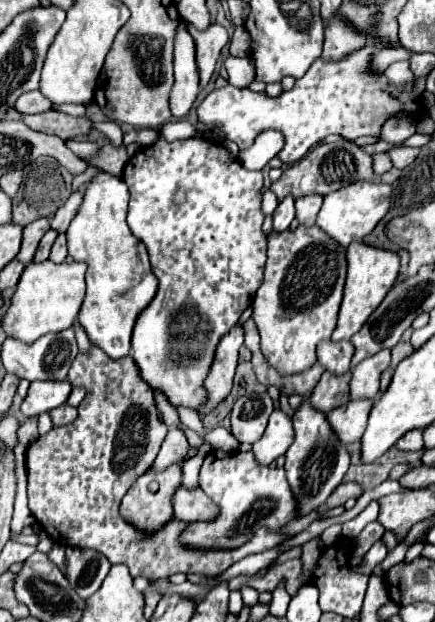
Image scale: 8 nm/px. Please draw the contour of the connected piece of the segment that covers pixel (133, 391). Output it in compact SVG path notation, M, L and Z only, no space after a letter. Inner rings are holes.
M91 345L87 353L79 353L69 369L67 375L69 383L73 387L84 387L87 391L85 399L79 405L79 417L65 427L53 427L49 433L39 436L27 448L26 464L29 485L29 509L35 515L41 529L59 545L63 547L89 547L99 553L103 553L111 563L123 563L129 567L133 577L145 577L149 581L159 577L169 577L173 573L205 573L205 575L221 575L229 565L235 561L261 553L267 549L273 549L283 541L281 531L267 531L259 529L249 543L245 543L239 549L233 551L195 551L183 547L177 537L185 529L183 521L173 519L169 525L165 525L159 533L153 537L145 537L139 531L135 531L131 525L127 525L119 515L119 503L127 489L135 483L135 479L145 471L145 467L151 467L155 461L161 443L167 435L167 425L161 419L157 407L153 389L141 381L141 371L137 369L137 363L133 357L123 359L109 359L99 347Z

